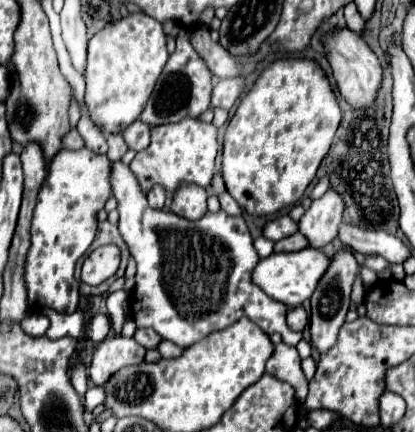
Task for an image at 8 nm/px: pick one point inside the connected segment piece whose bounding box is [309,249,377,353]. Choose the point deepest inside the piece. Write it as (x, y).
(329, 303)

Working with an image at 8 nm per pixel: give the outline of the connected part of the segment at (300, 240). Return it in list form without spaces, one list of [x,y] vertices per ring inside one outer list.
[[[301,233],[289,235],[289,237],[285,237],[285,239],[275,243],[275,251],[277,253],[283,253],[283,251],[301,251],[301,249],[307,249],[307,247],[309,247],[309,241]]]

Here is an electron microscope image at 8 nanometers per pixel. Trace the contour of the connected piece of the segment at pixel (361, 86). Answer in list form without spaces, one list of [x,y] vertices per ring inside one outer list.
[[[347,27],[341,31],[335,31],[331,35],[323,35],[321,43],[327,47],[327,57],[333,67],[333,77],[337,81],[337,89],[339,89],[341,97],[353,109],[369,109],[377,99],[377,91],[379,91],[381,79],[383,79],[383,67],[379,63],[377,55],[369,49],[369,45],[359,35],[355,35]]]

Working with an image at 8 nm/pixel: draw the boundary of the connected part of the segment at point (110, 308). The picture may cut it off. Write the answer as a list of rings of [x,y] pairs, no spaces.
[[[123,289],[115,291],[107,297],[107,313],[113,323],[113,335],[121,335],[121,327],[125,323],[125,311],[123,311],[125,301],[127,301],[127,293]]]

